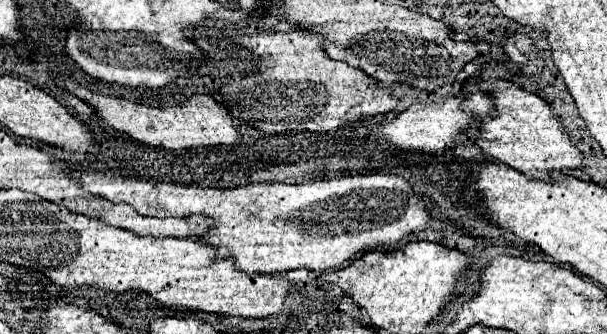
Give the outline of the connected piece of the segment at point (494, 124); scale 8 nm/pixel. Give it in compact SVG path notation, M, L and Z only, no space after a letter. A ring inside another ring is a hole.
M488 79L482 89L494 93L494 103L498 109L496 119L482 119L480 125L476 125L480 129L478 145L484 149L484 153L512 169L526 173L528 177L536 175L540 179L550 179L550 175L556 171L566 173L582 165L582 153L572 145L570 131L562 125L562 121L542 97L502 79Z

